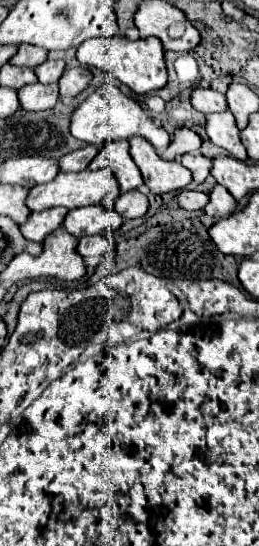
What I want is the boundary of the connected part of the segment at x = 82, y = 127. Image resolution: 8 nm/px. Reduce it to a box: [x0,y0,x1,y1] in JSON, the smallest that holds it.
[70,84,170,152]

